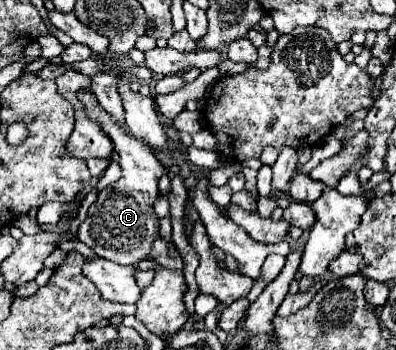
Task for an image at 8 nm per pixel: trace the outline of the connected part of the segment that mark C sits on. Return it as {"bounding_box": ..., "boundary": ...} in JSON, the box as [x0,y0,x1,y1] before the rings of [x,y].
{"bounding_box":[78,92,176,266],"boundary":[[[88,92],[78,94],[82,104],[86,104],[88,116],[92,120],[98,120],[102,128],[106,128],[106,134],[114,142],[114,152],[118,154],[120,168],[122,168],[122,178],[104,188],[96,202],[88,208],[88,218],[80,224],[78,238],[88,244],[98,256],[104,256],[112,262],[118,262],[122,266],[134,266],[138,264],[144,256],[150,254],[154,240],[160,238],[160,220],[154,214],[154,200],[158,198],[158,178],[163,175],[172,179],[176,174],[168,172],[165,166],[158,162],[154,152],[142,144],[140,140],[134,140],[134,136],[126,134],[114,120],[108,116],[98,100],[90,96]]]}

